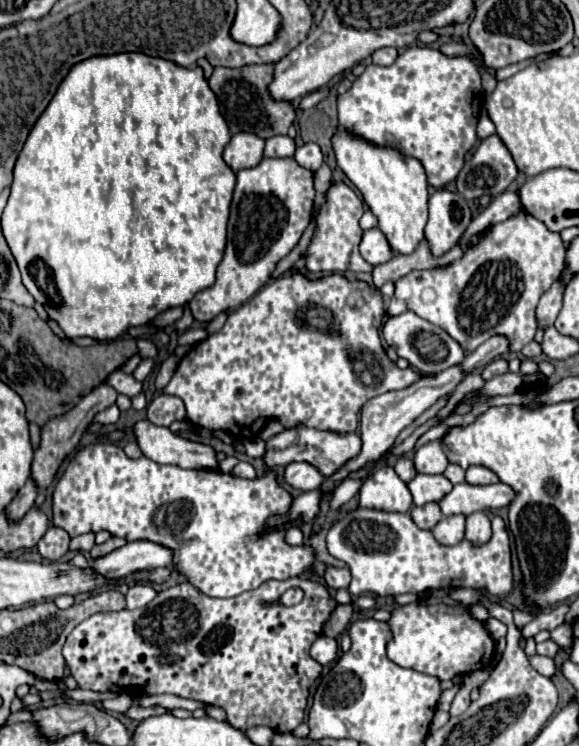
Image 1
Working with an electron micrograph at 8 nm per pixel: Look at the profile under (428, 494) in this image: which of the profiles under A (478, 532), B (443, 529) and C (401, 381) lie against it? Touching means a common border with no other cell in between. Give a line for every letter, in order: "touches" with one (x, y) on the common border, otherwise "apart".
A: apart
B: apart
C: apart

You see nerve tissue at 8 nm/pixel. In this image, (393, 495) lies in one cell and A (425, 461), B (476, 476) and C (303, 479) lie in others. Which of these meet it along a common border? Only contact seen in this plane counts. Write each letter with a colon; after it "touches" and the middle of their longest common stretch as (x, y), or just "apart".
A: apart
B: apart
C: apart

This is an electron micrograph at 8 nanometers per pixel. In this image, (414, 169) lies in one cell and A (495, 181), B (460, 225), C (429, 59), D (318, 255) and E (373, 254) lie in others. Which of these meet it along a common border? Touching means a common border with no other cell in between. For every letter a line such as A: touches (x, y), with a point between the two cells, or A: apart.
A: apart
B: touches (427, 215)
C: touches (391, 147)
D: touches (360, 197)
E: touches (386, 239)

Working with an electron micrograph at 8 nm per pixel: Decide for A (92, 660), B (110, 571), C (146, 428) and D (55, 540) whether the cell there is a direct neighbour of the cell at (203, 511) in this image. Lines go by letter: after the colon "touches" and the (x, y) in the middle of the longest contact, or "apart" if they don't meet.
A: touches (240, 593)
B: touches (151, 541)
C: touches (177, 465)
D: touches (62, 528)

